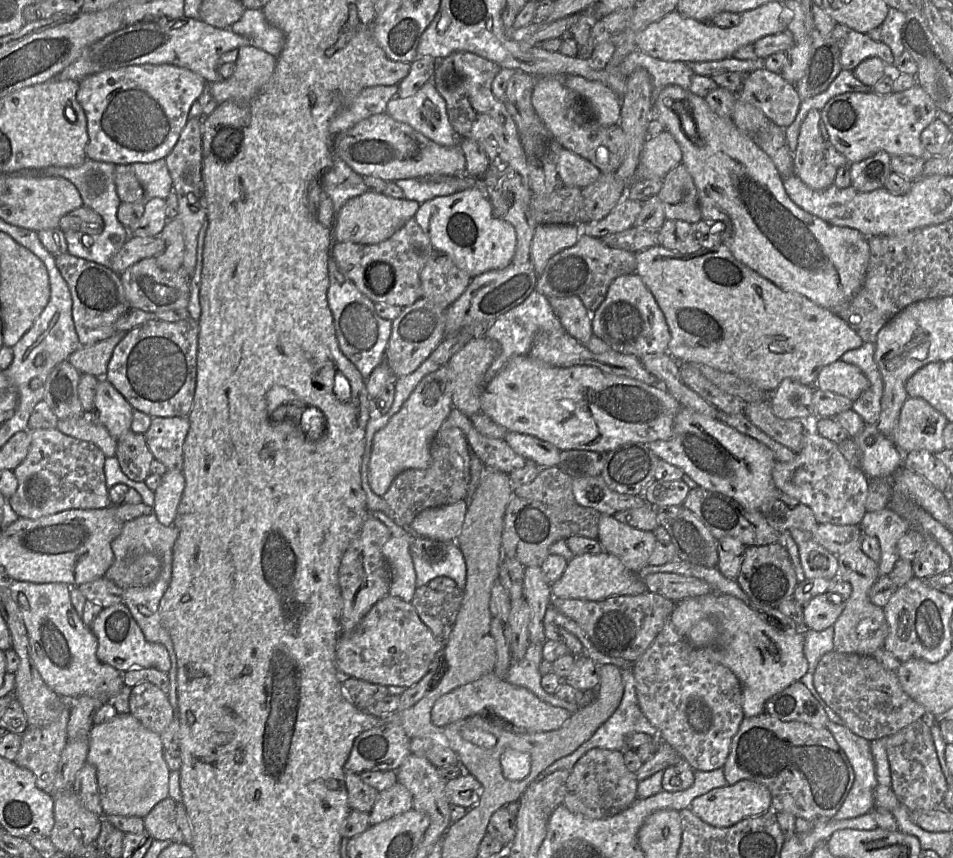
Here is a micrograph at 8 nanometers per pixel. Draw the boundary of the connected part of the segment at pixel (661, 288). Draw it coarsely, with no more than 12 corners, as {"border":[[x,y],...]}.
{"border":[[723,244],[635,254],[668,353],[772,394],[864,343]]}

